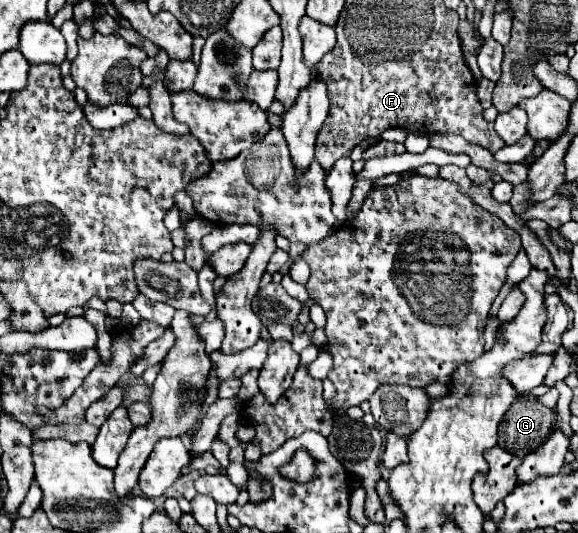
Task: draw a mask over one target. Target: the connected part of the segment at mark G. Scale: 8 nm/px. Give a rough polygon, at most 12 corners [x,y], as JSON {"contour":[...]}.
{"contour":[[518,399],[500,423],[498,445],[522,459],[546,439],[554,415]]}

